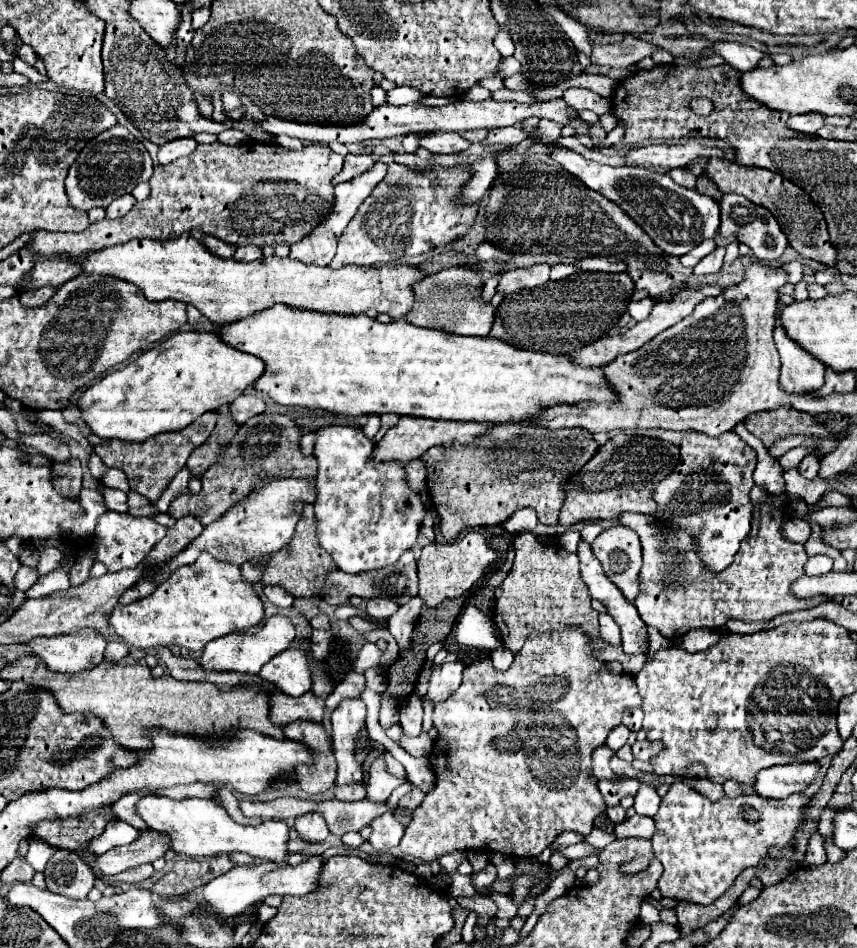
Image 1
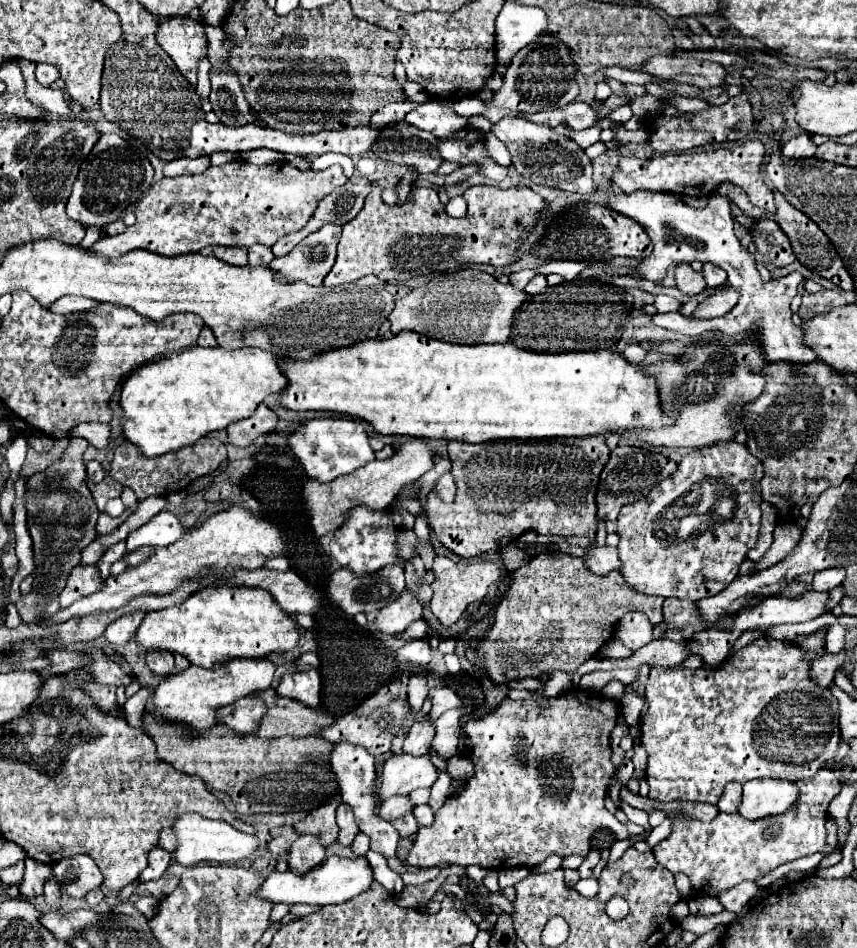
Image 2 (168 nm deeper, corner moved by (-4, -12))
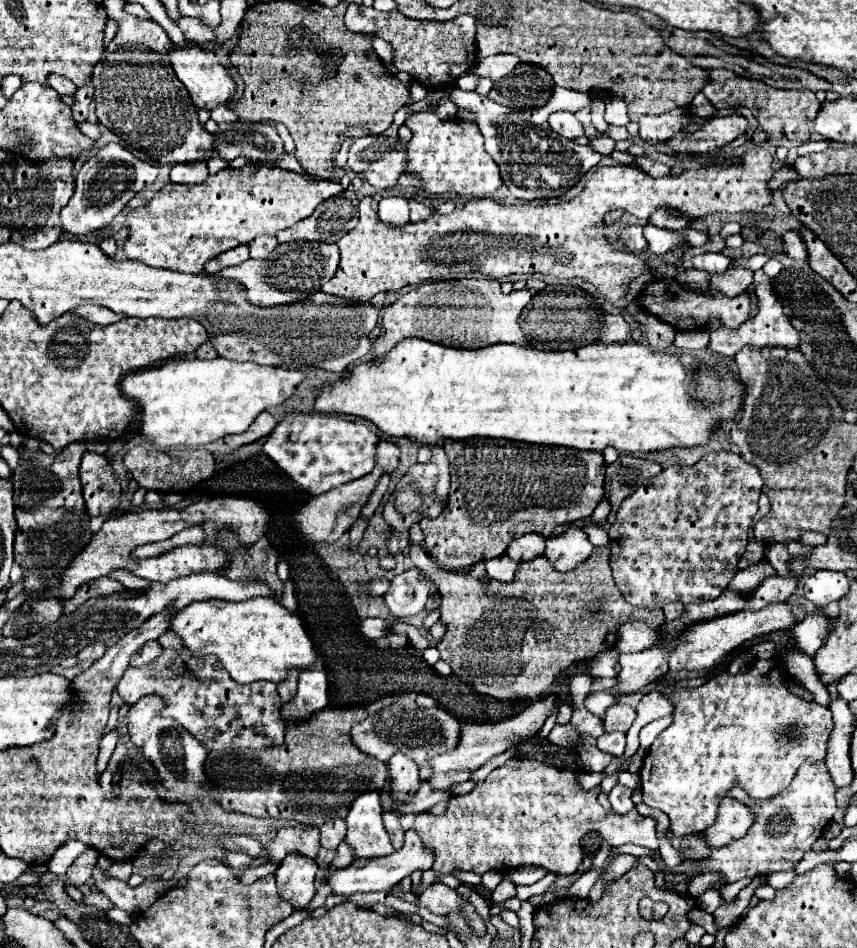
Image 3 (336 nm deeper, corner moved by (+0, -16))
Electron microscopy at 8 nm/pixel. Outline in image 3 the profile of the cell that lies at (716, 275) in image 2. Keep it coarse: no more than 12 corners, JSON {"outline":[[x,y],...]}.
{"outline":[[718,252],[694,256],[698,270],[724,272],[730,258]]}

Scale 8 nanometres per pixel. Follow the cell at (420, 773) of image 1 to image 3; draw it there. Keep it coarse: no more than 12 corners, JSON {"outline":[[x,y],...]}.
{"outline":[[414,830],[402,850],[332,872],[334,894],[390,890],[434,852]]}

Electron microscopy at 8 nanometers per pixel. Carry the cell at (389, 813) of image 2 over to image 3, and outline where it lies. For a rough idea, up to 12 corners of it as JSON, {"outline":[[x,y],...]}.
{"outline":[[422,786],[412,804],[394,804],[398,814],[426,812],[452,796],[452,788]]}

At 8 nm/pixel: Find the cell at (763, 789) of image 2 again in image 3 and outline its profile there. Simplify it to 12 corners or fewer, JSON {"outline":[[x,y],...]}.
{"outline":[[734,798],[718,806],[716,822],[704,830],[710,848],[746,836],[750,810]]}

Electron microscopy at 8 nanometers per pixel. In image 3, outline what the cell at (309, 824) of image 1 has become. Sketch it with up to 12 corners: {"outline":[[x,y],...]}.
{"outline":[[288,856],[274,872],[282,900],[306,908],[316,862]]}

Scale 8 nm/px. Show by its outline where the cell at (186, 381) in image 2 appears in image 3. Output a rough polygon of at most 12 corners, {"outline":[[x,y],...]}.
{"outline":[[226,358],[128,374],[158,448],[242,434],[306,374]]}

